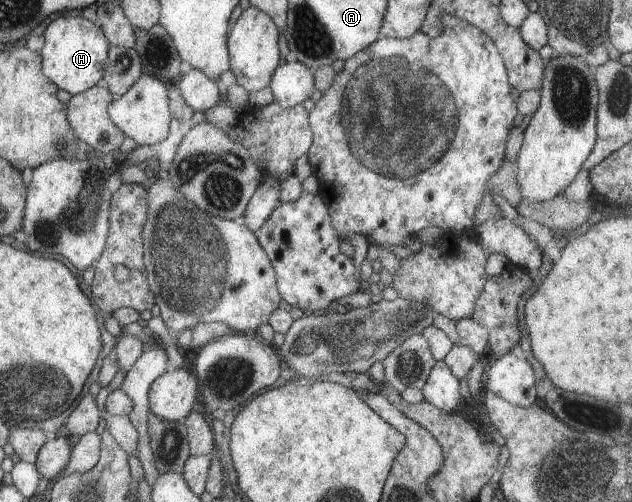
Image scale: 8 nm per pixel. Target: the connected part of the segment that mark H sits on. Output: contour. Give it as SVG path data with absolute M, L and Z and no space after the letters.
M60 16L48 24L43 30L42 36L45 43L39 50L43 57L45 76L60 87L67 96L90 90L94 86L101 85L104 71L108 64L108 42L103 29L83 17Z

